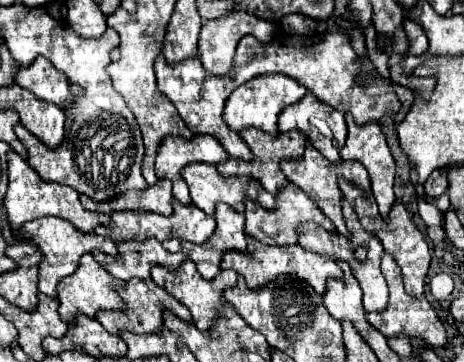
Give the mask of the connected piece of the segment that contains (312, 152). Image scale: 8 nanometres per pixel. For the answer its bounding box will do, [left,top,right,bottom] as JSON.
[282,143,370,239]

